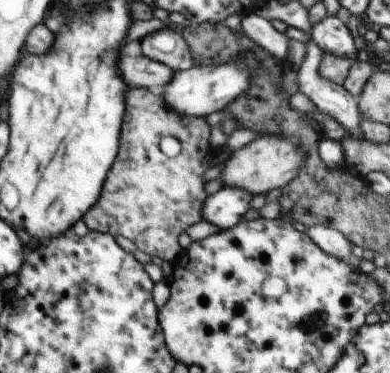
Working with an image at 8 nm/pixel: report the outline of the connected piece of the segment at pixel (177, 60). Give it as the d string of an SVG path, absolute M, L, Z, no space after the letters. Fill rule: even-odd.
M165 26L156 33L146 35L140 43L140 49L152 61L164 63L175 72L187 70L194 65L188 44L174 26Z

